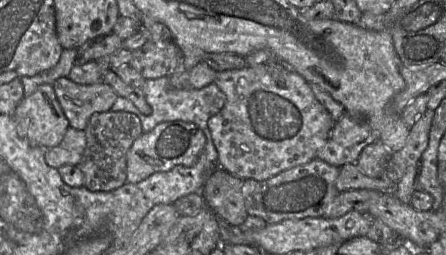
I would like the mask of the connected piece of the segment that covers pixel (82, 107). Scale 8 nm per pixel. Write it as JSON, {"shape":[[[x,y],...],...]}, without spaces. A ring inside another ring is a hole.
{"shape":[[[61,77],[53,86],[69,127],[78,130],[84,130],[95,113],[111,110],[118,97],[113,88],[103,81],[83,85],[74,83],[68,77]]]}

